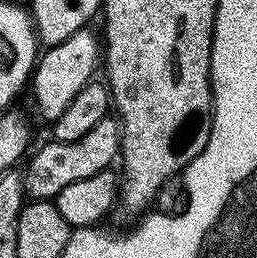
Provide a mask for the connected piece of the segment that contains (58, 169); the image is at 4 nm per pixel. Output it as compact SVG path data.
M109 114L106 118L102 118L102 122L98 122L98 126L94 126L94 130L90 130L90 134L78 138L78 142L58 142L49 139L48 144L42 145L36 153L33 151L27 157L28 169L23 169L22 172L25 193L33 200L55 201L56 196L62 194L62 190L66 190L66 186L74 186L74 182L82 182L86 178L94 178L94 174L109 171L113 167L111 164L117 163L120 154L120 133L119 119L115 115Z

